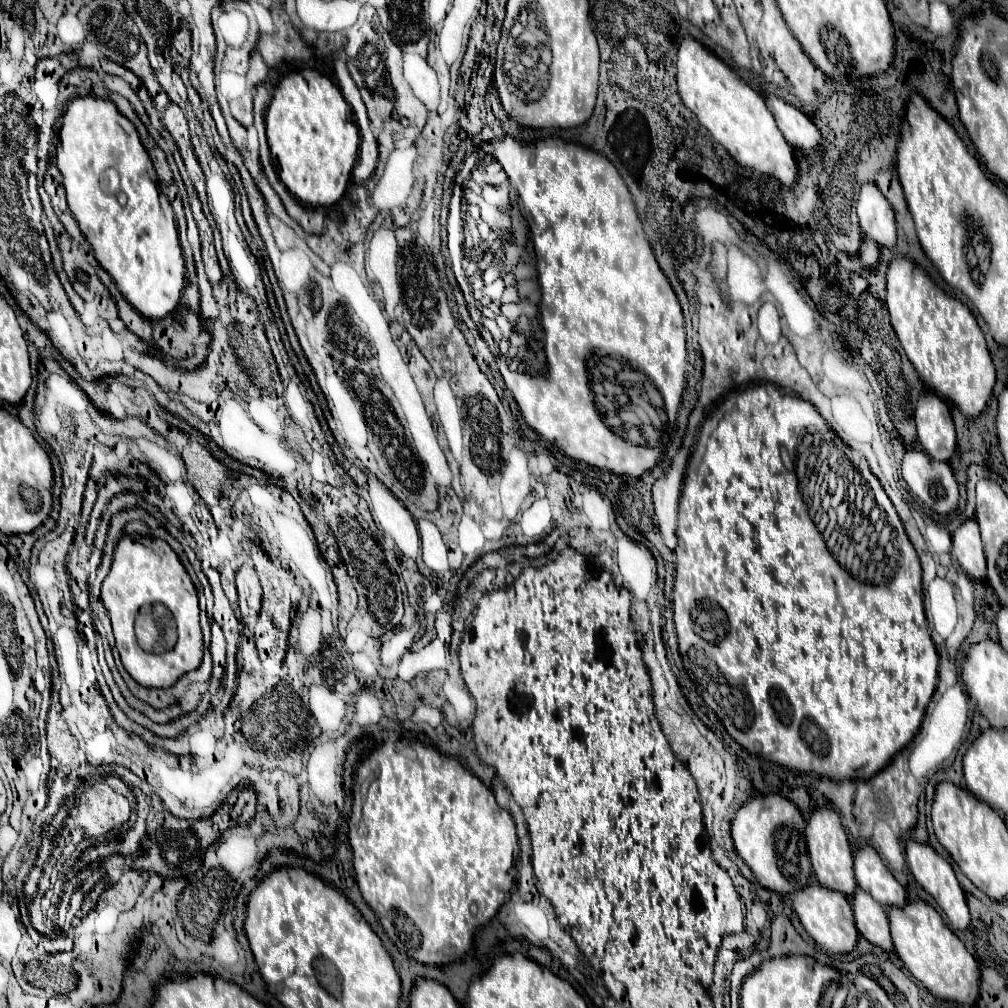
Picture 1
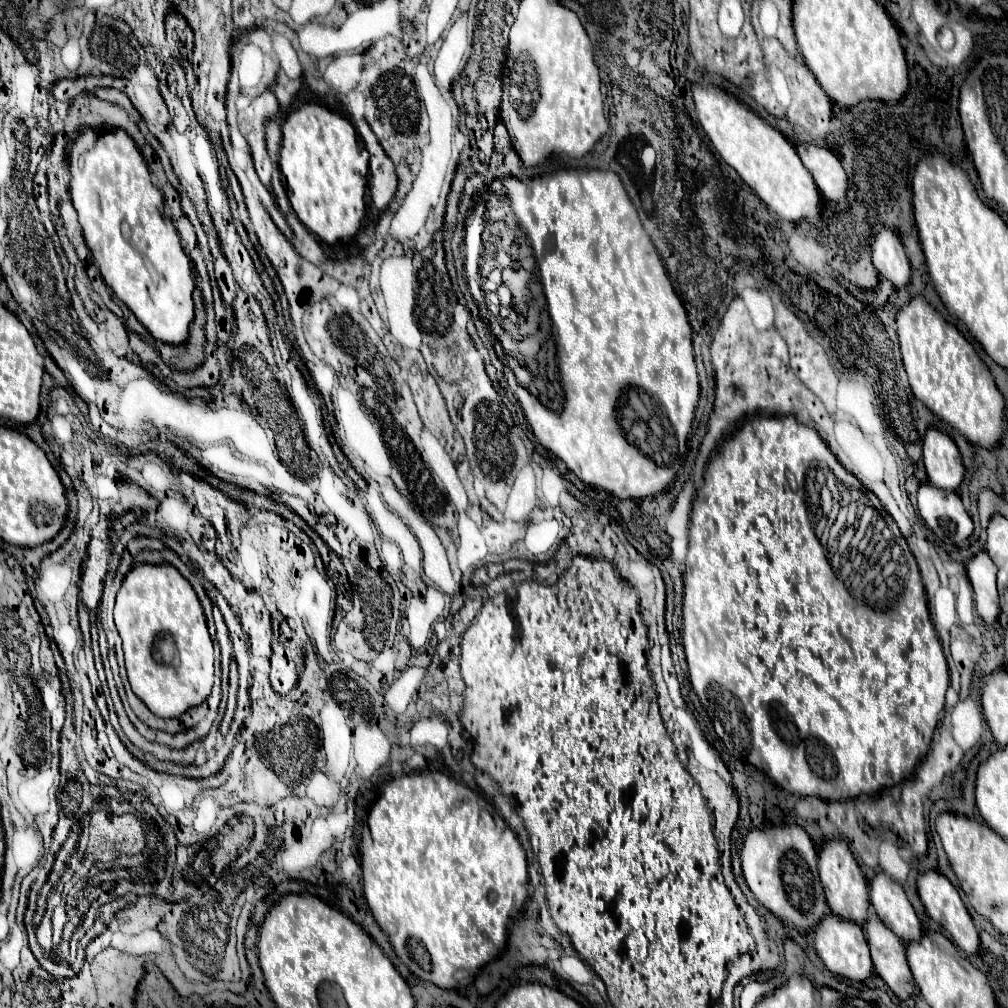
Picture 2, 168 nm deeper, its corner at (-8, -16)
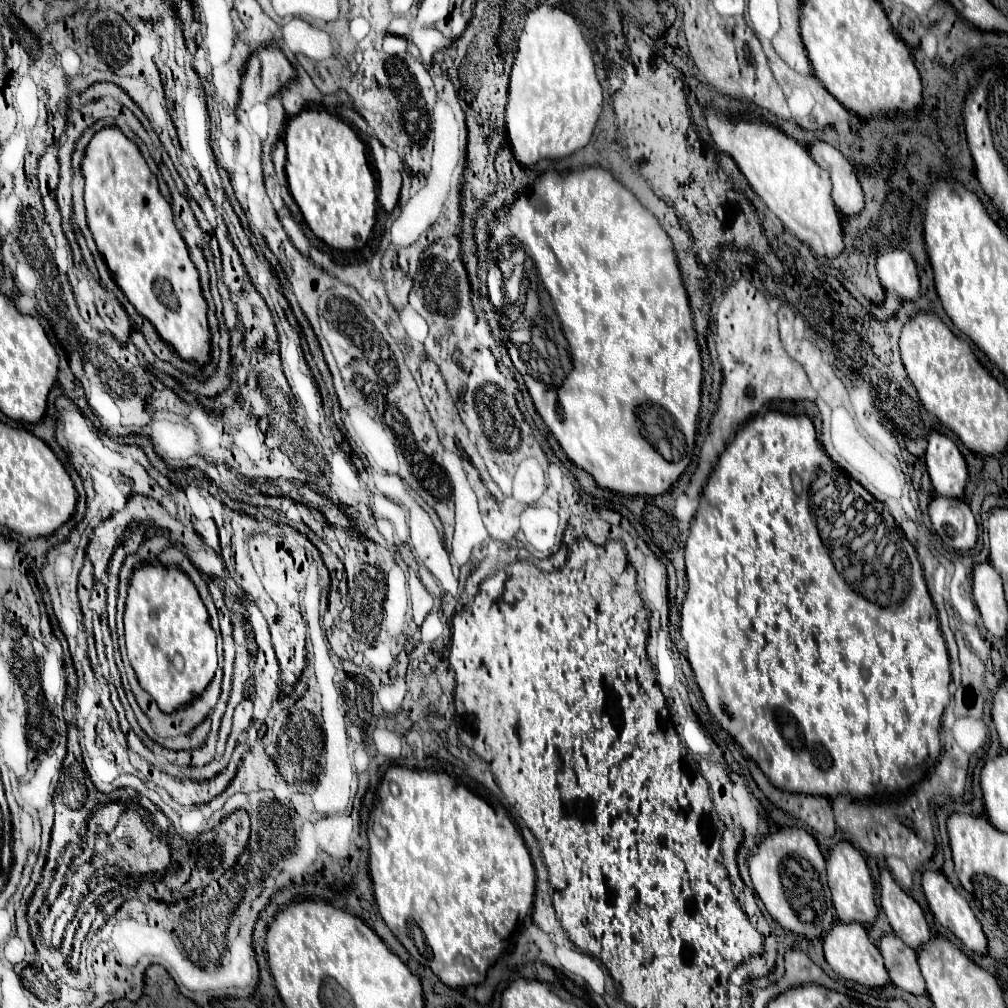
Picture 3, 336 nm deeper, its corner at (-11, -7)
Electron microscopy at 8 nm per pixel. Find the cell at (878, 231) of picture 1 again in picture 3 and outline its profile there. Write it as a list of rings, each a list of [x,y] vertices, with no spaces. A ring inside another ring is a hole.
[[[890,249],[876,261],[876,271],[882,287],[900,299],[916,301],[920,293],[916,263],[904,249]]]

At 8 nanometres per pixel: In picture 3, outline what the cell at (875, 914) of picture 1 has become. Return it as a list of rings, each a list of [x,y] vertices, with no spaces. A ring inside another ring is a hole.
[[[888,933],[880,939],[880,953],[884,957],[890,983],[914,995],[922,995],[926,991],[926,983],[916,961],[916,951],[912,947],[902,943],[902,939],[894,933]]]

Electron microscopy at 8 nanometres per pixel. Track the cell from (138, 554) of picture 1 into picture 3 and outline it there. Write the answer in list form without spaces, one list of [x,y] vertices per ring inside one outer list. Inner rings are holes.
[[[160,563],[136,565],[128,587],[124,629],[128,659],[136,677],[162,711],[176,711],[188,705],[212,681],[218,667],[216,635],[196,585],[178,567]],[[176,655],[182,655],[182,665],[178,665]]]

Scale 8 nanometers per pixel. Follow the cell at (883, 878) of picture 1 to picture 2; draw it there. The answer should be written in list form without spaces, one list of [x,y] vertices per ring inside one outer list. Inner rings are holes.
[[[877,872],[869,886],[869,900],[883,924],[905,944],[921,940],[921,922],[903,888],[885,872]]]

